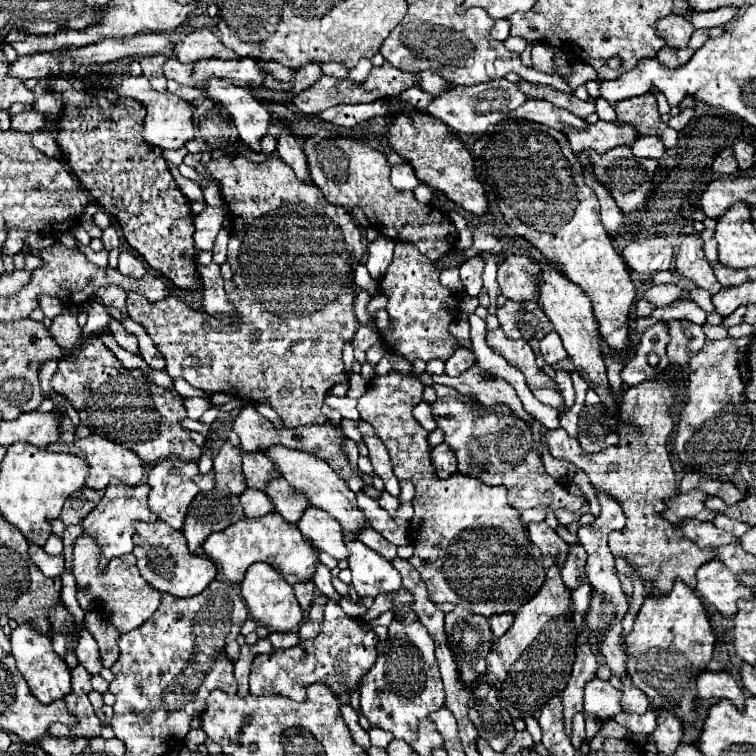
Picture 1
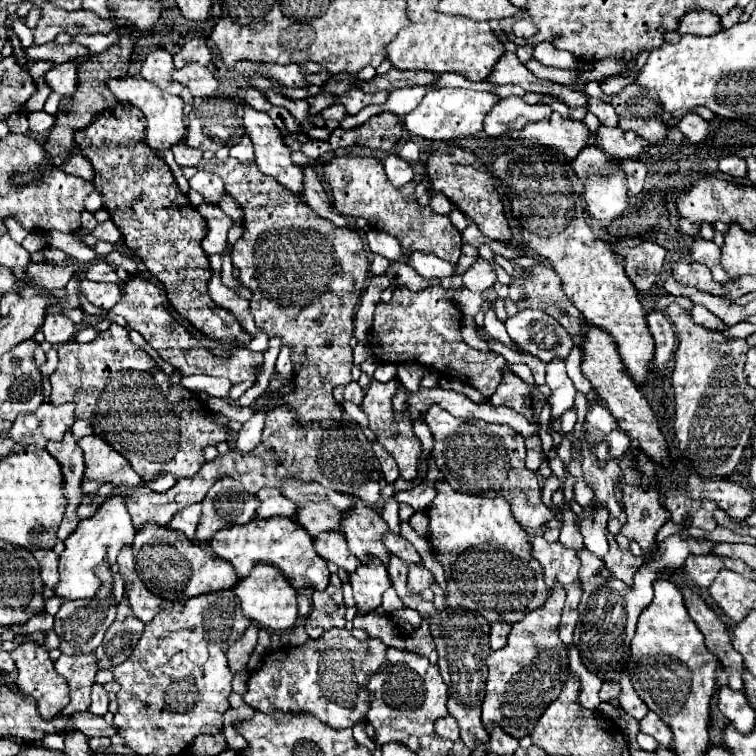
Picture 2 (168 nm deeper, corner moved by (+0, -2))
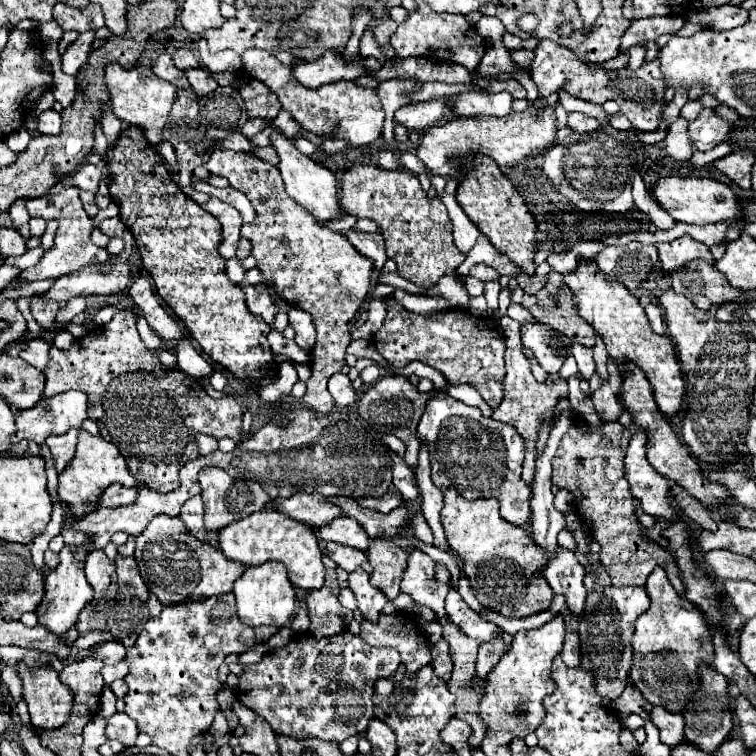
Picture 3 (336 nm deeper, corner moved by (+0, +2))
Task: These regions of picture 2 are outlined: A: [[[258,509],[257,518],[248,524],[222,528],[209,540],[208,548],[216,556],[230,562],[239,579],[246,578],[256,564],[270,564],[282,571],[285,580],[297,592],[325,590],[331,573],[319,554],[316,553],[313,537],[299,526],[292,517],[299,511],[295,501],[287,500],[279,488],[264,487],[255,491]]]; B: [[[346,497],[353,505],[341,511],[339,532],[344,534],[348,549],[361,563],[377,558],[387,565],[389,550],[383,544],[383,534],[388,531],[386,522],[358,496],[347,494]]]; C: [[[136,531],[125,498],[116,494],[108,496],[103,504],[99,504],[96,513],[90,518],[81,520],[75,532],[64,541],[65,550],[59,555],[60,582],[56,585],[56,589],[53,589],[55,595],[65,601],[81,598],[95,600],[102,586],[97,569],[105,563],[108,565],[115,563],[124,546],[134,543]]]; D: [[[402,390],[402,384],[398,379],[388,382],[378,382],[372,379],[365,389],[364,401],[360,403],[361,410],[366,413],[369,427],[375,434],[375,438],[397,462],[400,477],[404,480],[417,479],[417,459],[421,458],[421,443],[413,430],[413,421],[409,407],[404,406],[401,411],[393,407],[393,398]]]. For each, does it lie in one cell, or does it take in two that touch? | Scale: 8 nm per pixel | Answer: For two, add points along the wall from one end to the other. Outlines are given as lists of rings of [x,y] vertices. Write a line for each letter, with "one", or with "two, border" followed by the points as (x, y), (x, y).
A: two, border (257, 517), (267, 518), (274, 515), (291, 517)
B: one
C: one
D: one

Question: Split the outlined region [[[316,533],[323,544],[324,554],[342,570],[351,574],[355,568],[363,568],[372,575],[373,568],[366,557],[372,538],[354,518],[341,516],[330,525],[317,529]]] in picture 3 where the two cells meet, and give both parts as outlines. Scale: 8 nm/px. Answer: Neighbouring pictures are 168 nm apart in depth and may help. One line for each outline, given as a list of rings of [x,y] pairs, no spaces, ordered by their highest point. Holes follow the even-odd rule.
[[[346,515],[337,518],[330,525],[320,527],[316,533],[322,544],[327,542],[343,544],[364,553],[368,551],[369,541],[372,539],[354,518]]]
[[[327,542],[323,544],[324,554],[330,556],[338,567],[348,574],[354,572],[355,568],[363,568],[365,572],[372,575],[373,568],[369,564],[366,553],[357,551],[357,548],[343,546],[343,544]]]

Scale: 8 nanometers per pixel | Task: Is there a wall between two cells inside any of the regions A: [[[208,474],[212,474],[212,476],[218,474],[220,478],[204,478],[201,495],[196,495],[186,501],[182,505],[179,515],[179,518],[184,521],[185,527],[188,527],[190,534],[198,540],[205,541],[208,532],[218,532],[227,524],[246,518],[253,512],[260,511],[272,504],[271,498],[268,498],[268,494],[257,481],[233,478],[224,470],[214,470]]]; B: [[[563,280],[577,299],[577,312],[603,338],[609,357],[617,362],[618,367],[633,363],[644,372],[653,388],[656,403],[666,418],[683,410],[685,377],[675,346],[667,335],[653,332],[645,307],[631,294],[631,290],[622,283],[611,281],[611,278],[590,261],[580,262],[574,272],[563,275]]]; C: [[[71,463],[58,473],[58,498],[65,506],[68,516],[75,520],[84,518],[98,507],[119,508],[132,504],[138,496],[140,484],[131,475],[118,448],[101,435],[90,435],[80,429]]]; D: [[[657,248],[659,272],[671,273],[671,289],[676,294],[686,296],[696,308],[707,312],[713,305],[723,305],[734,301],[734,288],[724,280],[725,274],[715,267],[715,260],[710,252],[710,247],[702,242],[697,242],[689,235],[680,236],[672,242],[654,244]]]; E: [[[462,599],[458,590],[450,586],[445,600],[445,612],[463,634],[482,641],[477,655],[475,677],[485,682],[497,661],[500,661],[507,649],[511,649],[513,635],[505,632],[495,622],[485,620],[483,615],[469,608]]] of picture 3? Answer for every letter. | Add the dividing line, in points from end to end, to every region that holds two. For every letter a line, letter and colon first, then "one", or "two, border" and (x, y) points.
A: two, border (201, 495), (204, 508), (203, 523), (209, 531)
B: one
C: two, border (137, 484), (125, 486), (119, 483), (112, 483), (108, 485), (100, 494), (99, 506)
D: two, border (714, 265), (701, 258), (696, 258), (688, 261), (671, 273)
E: two, border (482, 642), (499, 638), (506, 649)

